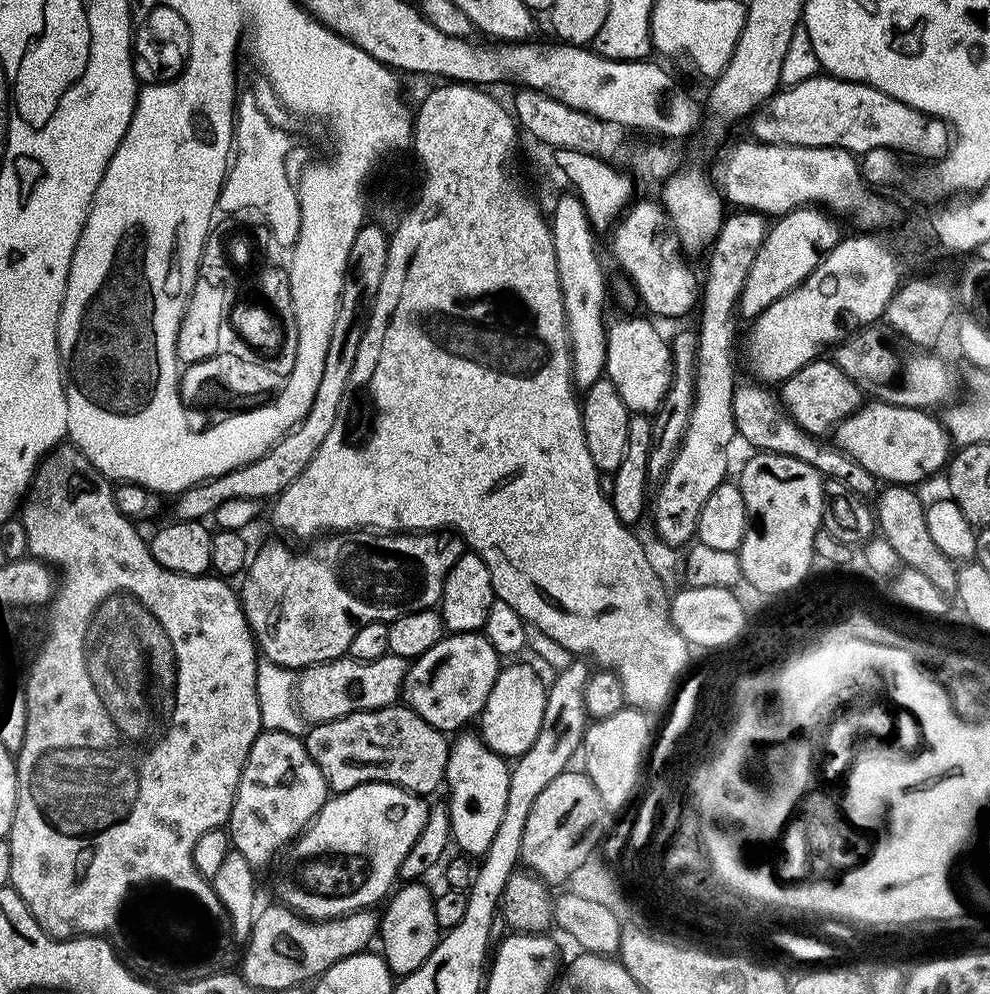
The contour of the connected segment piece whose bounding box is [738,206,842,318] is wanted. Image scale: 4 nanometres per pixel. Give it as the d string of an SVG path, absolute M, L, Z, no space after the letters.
M816 206L795 208L779 217L769 227L762 242L762 250L754 257L754 266L742 286L738 312L741 317L755 318L766 310L773 300L782 298L797 288L820 265L820 260L842 238L842 231L831 220L827 211Z

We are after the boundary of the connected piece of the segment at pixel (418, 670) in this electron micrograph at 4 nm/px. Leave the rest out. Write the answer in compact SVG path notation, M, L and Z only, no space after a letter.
M483 631L445 634L437 644L430 646L430 650L426 650L426 654L417 656L409 663L408 673L404 675L402 700L439 732L456 734L463 729L460 728L463 724L468 724L471 720L473 723L479 717L501 669L502 657L494 650Z

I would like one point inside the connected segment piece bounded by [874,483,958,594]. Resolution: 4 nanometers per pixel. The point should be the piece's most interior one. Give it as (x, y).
(900, 517)

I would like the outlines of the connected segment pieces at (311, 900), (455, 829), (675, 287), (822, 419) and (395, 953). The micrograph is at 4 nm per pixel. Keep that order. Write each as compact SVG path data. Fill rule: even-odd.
M363 784L335 793L283 853L280 873L276 876L275 899L310 920L333 920L336 916L376 906L372 904L379 905L393 891L402 858L410 854L414 838L418 838L422 826L426 826L428 809L429 805L415 792L396 784Z
M457 735L451 741L448 750L446 774L444 775L446 789L448 788L449 792L446 803L455 847L460 847L457 849L469 858L483 858L490 850L490 842L494 838L494 834L498 834L498 826L502 823L502 814L506 814L506 794L510 794L510 764L505 757L500 756L490 746L484 744L479 735L464 735Z
M637 199L611 229L612 256L620 263L635 295L644 296L644 304L656 316L684 316L698 304L698 276L688 269L680 237L664 210L664 205L652 200Z
M817 358L812 360L802 370L798 370L783 381L778 388L778 396L787 413L800 428L804 428L813 436L823 437L823 432L831 433L836 425L855 412L862 403L861 385L841 370L831 359Z
M404 882L387 897L383 908L384 916L382 912L378 920L378 944L384 947L382 955L397 977L409 976L430 958L442 935L438 918L434 918L434 892L424 882Z

